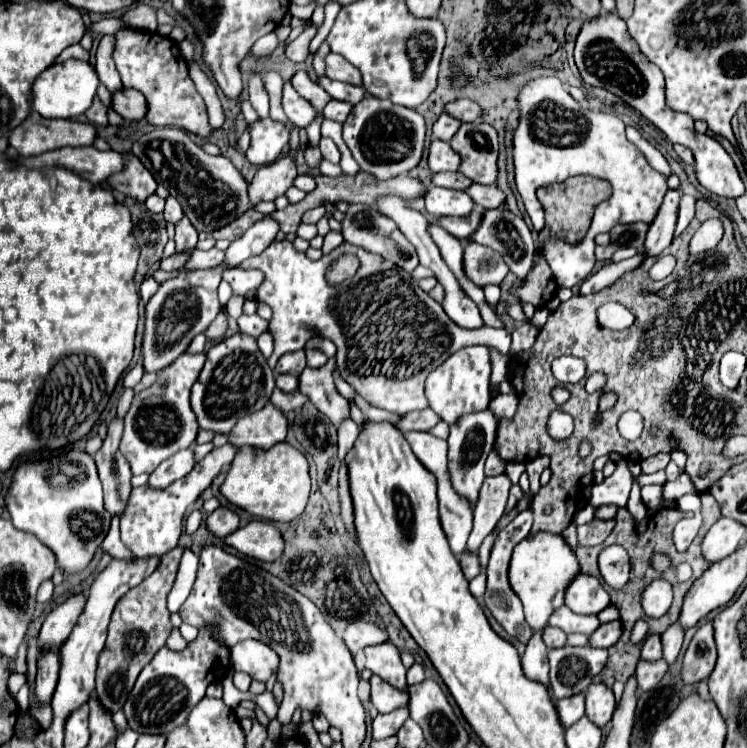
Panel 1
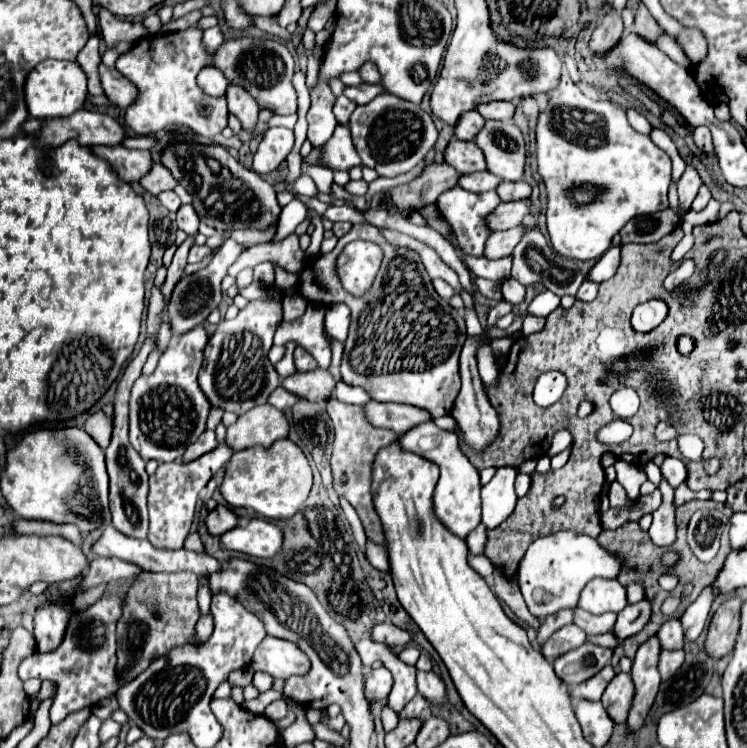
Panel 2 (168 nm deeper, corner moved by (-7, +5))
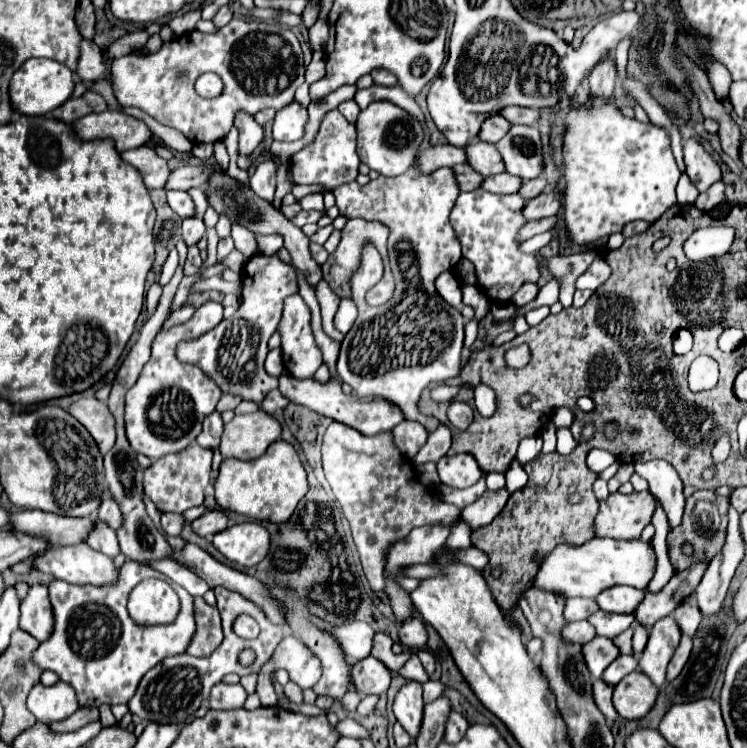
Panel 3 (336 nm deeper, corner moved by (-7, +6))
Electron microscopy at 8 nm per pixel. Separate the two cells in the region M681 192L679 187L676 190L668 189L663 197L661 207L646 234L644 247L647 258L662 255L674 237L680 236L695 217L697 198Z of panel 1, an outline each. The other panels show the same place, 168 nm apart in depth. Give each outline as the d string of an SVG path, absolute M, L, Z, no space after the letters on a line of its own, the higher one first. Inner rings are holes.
M679 187L676 190L668 189L663 197L661 207L651 222L646 234L644 247L647 258L657 258L674 240L675 227L677 225L678 211L682 191Z
M682 194L674 237L680 236L685 228L689 226L691 220L693 220L693 217L695 217L695 202L697 202L697 198L693 196L688 196L687 194Z

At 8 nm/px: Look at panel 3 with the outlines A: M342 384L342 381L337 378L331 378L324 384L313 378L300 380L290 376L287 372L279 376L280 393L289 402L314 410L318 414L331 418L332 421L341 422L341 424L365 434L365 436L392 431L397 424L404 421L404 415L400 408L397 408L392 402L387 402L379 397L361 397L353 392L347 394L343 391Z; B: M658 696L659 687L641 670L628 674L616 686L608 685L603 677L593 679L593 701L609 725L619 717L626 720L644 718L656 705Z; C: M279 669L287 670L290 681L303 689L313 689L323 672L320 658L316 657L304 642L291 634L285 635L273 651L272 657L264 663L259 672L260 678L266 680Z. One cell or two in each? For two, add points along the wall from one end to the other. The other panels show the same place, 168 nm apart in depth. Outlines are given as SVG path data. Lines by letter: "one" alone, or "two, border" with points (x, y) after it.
A: one
B: two, border (614, 686), (612, 704), (619, 716)
C: one

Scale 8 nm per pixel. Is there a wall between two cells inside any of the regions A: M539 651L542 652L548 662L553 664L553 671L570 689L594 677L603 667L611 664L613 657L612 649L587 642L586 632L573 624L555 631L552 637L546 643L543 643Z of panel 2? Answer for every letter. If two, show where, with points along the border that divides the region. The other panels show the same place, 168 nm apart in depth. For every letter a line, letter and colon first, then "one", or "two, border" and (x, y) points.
A: two, border (587, 642), (583, 642), (560, 654), (552, 663)

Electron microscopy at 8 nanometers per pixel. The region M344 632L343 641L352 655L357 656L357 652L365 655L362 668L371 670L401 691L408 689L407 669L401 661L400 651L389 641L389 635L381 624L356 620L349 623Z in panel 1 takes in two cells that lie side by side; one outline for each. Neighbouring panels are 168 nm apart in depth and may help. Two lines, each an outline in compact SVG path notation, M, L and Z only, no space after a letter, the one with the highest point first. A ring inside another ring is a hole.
M365 620L352 621L344 632L343 641L354 656L358 655L357 652L361 654L367 646L384 644L389 641L389 635L381 624Z
M392 641L367 646L362 652L363 655L365 655L365 664L362 668L371 670L374 675L380 676L382 680L386 680L401 691L408 689L407 669L401 661L400 651Z

